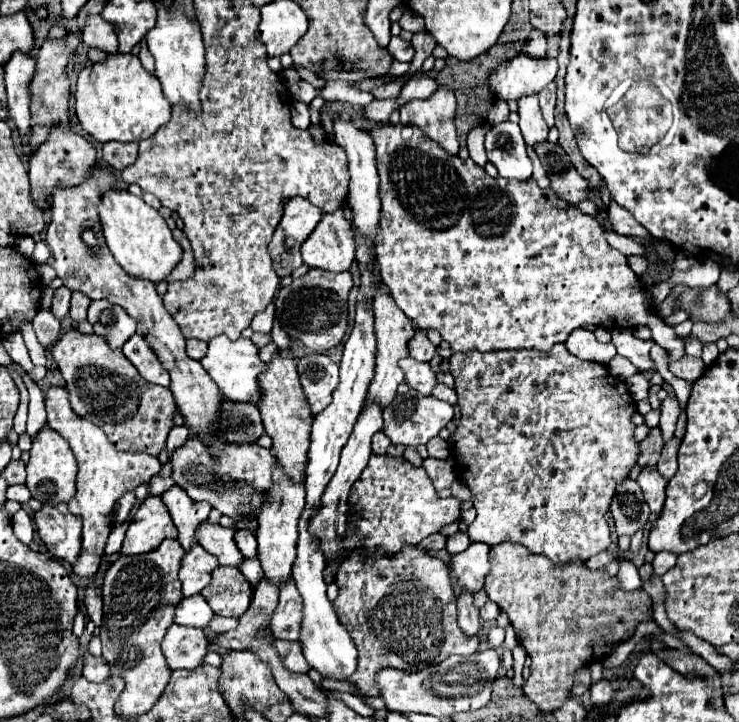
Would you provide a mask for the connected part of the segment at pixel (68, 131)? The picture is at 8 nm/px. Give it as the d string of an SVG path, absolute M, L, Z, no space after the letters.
M52 125L50 127L50 137L38 147L38 151L30 157L30 183L32 183L32 199L34 203L44 209L46 201L52 195L52 189L56 183L64 185L78 185L82 183L88 175L90 169L98 163L96 149L92 147L90 141L86 141L82 135L74 131L72 125Z

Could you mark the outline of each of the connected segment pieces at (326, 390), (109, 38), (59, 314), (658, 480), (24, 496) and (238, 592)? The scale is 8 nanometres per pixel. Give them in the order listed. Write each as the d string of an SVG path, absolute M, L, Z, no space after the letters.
M322 353L304 355L298 361L298 375L310 409L314 415L318 415L322 409L326 409L326 405L330 405L332 391L338 385L338 365Z
M100 15L88 19L86 27L82 29L82 41L88 47L96 47L104 53L118 53L118 37L114 33L114 27Z
M60 287L54 291L54 303L52 303L52 313L56 319L64 319L68 315L68 309L70 309L70 295L72 291L66 289L66 287Z
M642 469L638 483L642 487L644 493L644 501L650 505L652 513L660 515L662 507L664 507L664 499L666 499L666 479L658 475L658 471L654 469Z
M10 485L6 491L6 497L12 501L18 501L20 505L26 505L30 501L30 491L26 485Z
M216 567L212 583L202 589L204 599L216 615L240 617L252 599L252 587L236 567Z

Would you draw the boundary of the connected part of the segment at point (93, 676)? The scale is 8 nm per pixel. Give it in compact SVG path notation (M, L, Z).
M86 653L84 673L82 675L92 683L102 683L102 681L106 681L110 677L110 665L106 665L104 657L94 657L94 655Z

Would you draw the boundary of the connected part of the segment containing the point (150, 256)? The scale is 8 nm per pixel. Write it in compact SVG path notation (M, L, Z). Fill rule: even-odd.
M108 189L106 193L102 193L102 203L98 209L106 245L120 267L130 277L148 279L154 285L166 281L170 271L182 259L182 247L174 241L172 231L162 215L146 205L140 197L132 195L128 189Z

